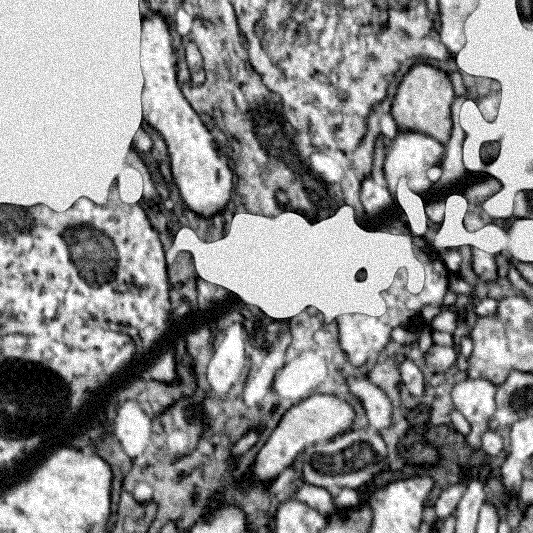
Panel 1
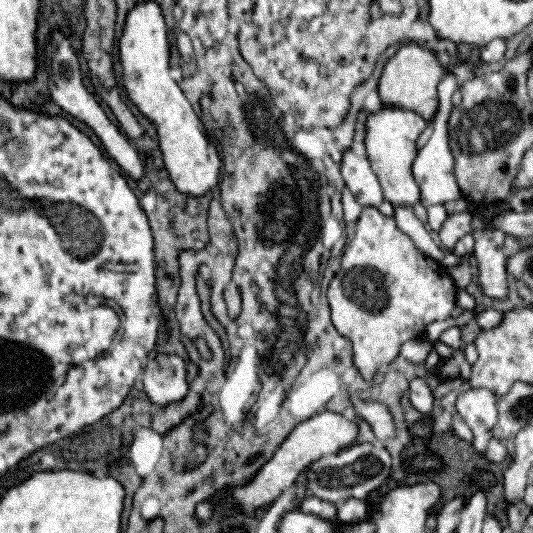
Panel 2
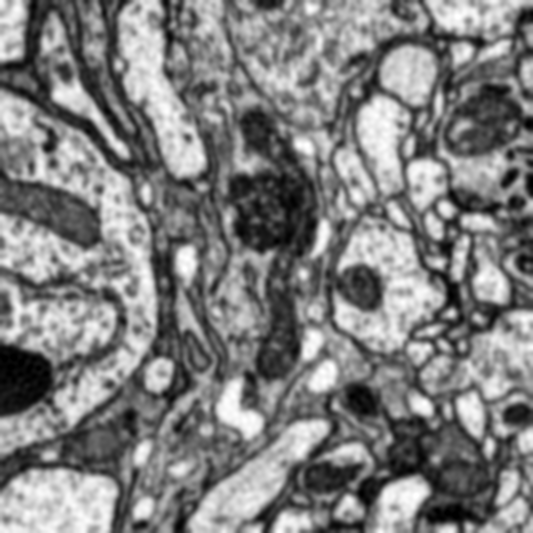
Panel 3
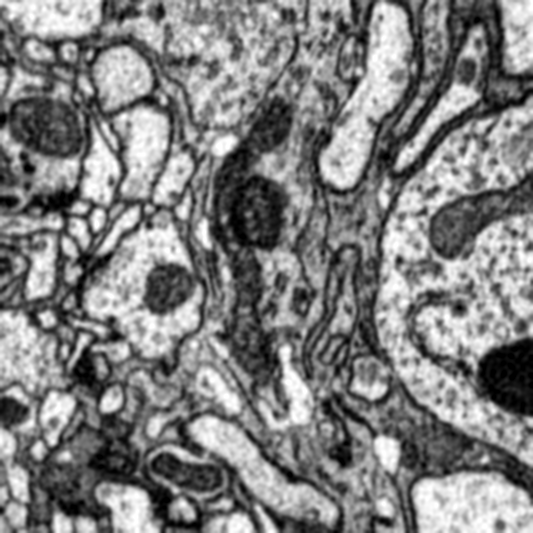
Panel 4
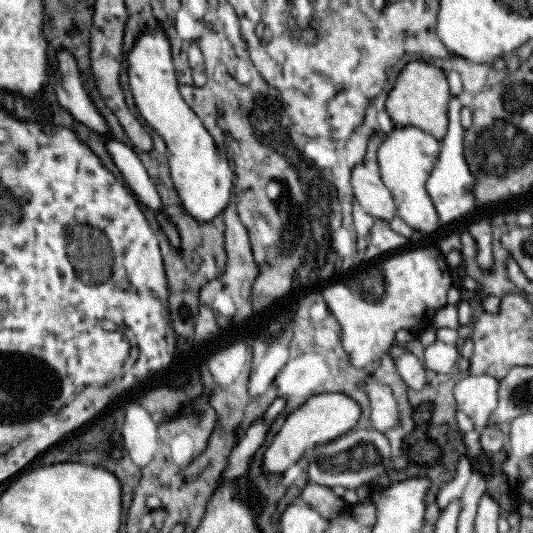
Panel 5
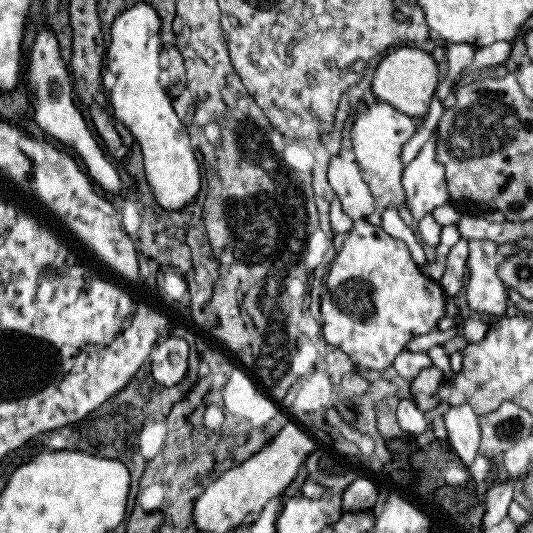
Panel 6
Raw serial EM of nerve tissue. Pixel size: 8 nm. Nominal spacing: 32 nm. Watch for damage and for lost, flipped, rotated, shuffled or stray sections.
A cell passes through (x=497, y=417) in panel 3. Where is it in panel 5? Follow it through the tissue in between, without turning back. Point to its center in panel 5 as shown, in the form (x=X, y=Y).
(x=526, y=389)

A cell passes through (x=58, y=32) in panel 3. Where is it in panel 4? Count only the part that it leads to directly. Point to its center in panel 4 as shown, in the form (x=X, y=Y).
(x=462, y=94)

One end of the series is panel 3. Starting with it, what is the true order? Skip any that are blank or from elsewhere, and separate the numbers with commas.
3, 6, 4, 2, 1, 5

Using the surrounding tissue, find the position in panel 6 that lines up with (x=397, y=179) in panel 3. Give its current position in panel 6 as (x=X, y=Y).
(x=392, y=187)

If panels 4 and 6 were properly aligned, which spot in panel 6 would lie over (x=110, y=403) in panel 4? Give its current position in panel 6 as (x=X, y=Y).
(x=412, y=418)

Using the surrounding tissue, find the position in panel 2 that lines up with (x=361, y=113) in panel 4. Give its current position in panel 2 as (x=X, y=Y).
(x=171, y=113)

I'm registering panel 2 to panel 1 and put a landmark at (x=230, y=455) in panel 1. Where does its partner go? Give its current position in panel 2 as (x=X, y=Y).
(x=239, y=470)

